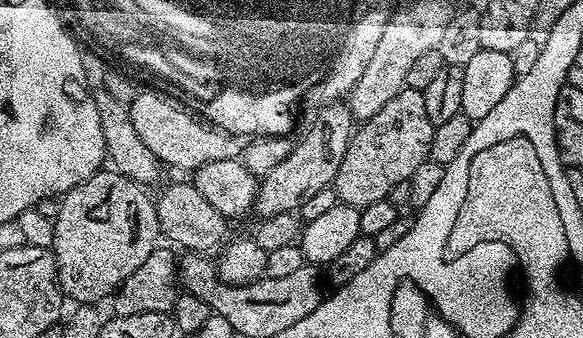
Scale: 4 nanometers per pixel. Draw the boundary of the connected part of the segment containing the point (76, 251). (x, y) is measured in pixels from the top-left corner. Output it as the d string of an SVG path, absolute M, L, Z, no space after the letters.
M101 169L90 176L86 181L74 185L65 191L60 199L60 208L53 222L53 243L51 252L56 256L56 281L60 284L60 290L80 305L96 305L99 299L107 300L121 287L150 257L150 253L156 250L161 242L160 226L158 225L158 213L153 196L147 195L145 188L132 179L127 179L115 169Z

